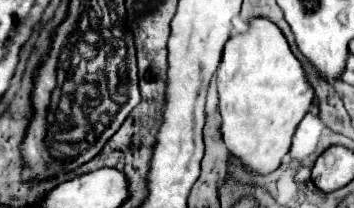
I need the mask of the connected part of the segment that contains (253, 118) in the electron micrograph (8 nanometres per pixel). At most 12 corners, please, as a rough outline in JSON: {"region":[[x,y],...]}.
{"region":[[250,18],[216,80],[228,150],[276,170],[314,100],[282,30]]}

